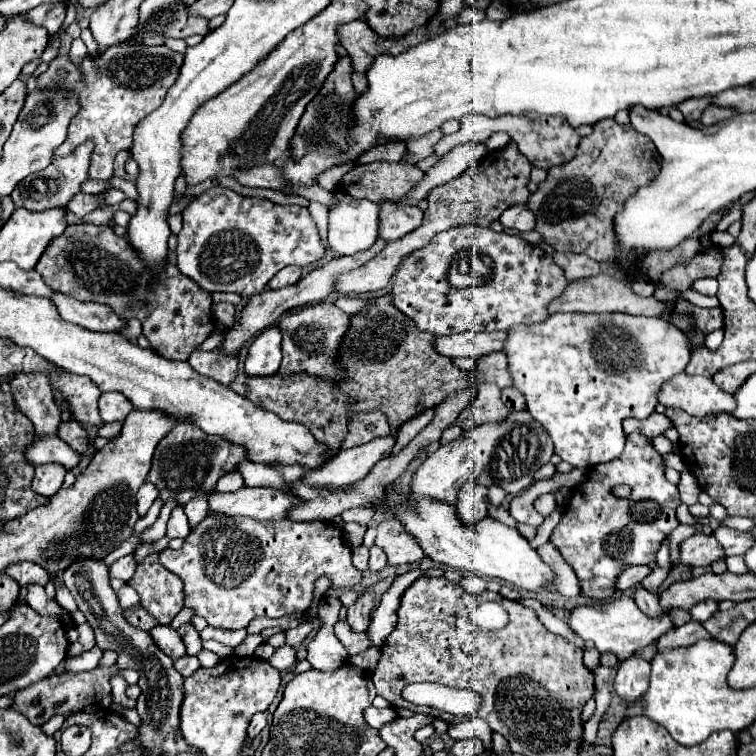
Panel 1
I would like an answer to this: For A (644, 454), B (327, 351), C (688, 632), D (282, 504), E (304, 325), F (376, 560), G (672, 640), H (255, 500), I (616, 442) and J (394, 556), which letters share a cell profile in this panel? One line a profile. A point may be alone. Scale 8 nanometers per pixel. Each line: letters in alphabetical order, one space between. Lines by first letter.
A
B E
C G
D H
F
I
J

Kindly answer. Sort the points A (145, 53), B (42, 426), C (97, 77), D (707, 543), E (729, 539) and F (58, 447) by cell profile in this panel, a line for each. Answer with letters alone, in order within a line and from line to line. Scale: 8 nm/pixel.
A C
B
D
E
F

